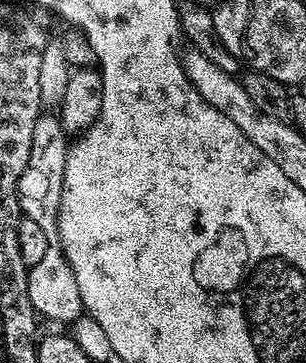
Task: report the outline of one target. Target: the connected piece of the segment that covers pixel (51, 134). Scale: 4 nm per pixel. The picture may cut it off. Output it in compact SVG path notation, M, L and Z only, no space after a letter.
M47 112L41 114L34 124L33 140L30 141L29 160L25 172L18 181L18 202L20 213L27 219L36 221L48 240L45 256L28 269L27 295L32 301L36 315L55 322L74 323L84 311L77 278L72 266L63 255L59 232L61 192L64 184L64 168L67 163L69 140L58 115Z

